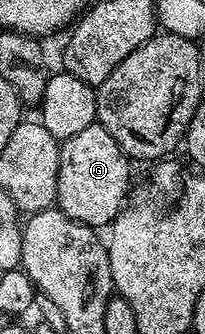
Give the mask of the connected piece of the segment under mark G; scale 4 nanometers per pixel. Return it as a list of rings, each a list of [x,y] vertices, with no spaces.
[[[98,123],[85,127],[85,131],[62,142],[59,154],[61,163],[55,196],[57,208],[82,225],[110,226],[116,215],[124,209],[133,185],[132,162],[127,154],[121,151],[113,135],[109,135],[109,131],[105,131],[105,127]]]

